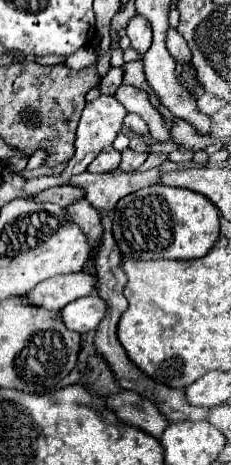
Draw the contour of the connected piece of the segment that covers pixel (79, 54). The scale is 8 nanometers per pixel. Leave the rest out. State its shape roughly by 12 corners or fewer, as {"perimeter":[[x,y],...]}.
{"perimeter":[[83,47],[68,56],[66,65],[80,70],[94,64],[95,50]]}

